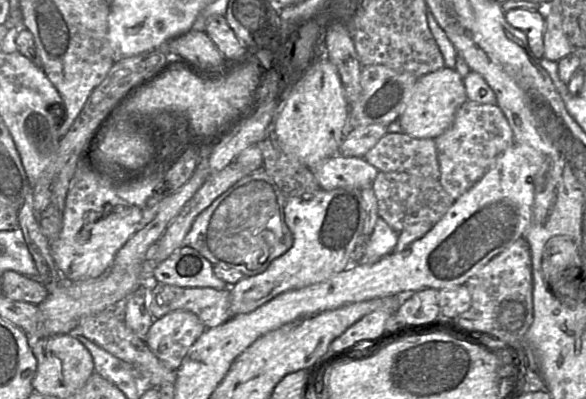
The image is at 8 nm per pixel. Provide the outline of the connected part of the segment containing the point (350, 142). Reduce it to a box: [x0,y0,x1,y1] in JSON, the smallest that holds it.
[338,124,387,158]

